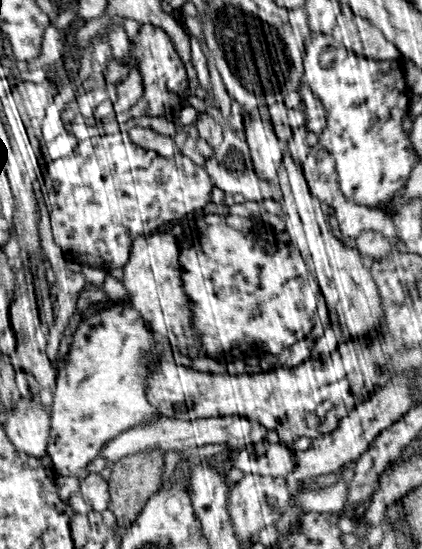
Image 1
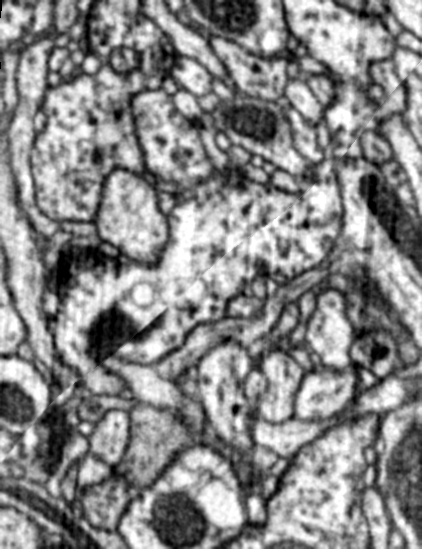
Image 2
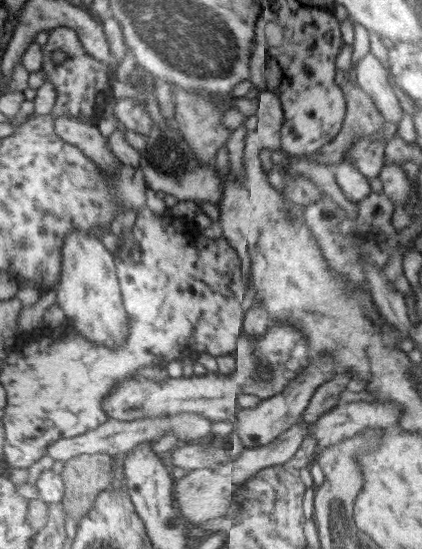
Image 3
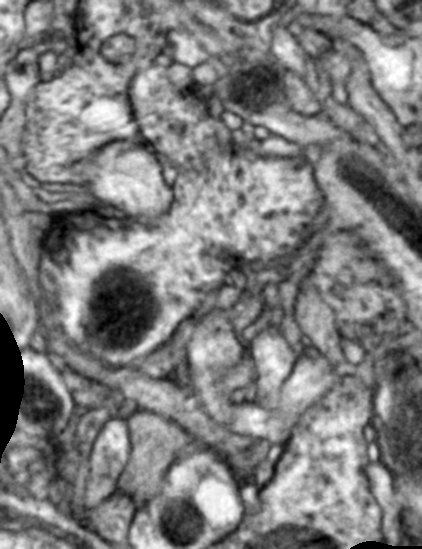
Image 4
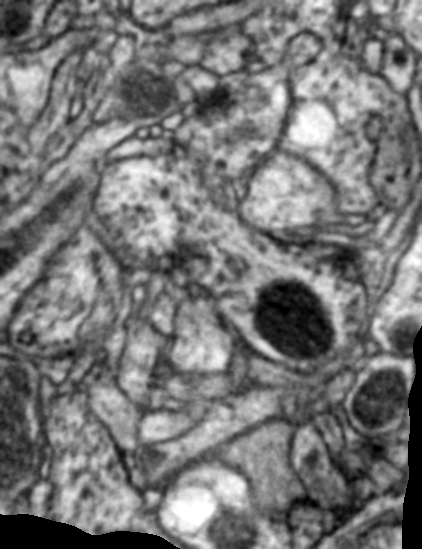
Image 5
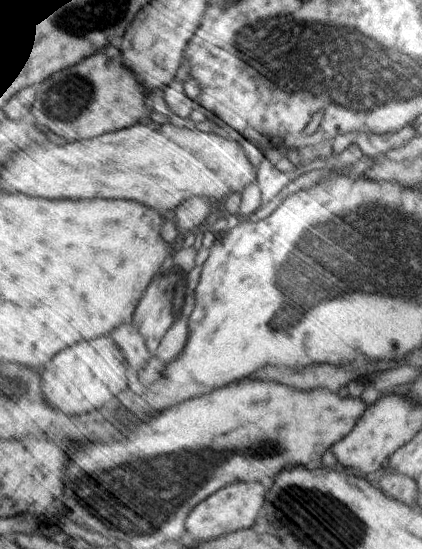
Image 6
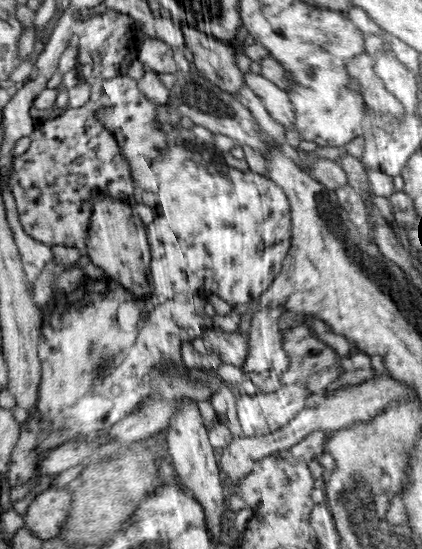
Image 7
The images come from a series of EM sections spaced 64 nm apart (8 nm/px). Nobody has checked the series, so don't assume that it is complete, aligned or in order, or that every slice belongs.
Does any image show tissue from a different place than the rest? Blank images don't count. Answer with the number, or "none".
6

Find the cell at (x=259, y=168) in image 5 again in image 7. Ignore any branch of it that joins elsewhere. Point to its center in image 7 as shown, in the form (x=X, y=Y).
(x=118, y=241)

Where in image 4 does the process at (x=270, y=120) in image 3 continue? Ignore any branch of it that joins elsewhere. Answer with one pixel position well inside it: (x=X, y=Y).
(x=288, y=50)

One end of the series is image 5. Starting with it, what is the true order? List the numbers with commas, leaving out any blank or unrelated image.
5, 4, 2, 7, 3, 1

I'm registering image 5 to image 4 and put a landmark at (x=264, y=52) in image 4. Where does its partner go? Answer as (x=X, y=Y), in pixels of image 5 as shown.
(x=139, y=60)

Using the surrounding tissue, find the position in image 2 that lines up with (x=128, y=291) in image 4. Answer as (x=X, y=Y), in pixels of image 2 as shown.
(x=118, y=322)

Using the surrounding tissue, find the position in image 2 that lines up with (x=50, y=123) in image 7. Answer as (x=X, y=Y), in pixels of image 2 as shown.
(x=66, y=89)

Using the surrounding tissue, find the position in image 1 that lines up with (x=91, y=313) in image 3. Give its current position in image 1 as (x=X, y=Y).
(x=150, y=292)

